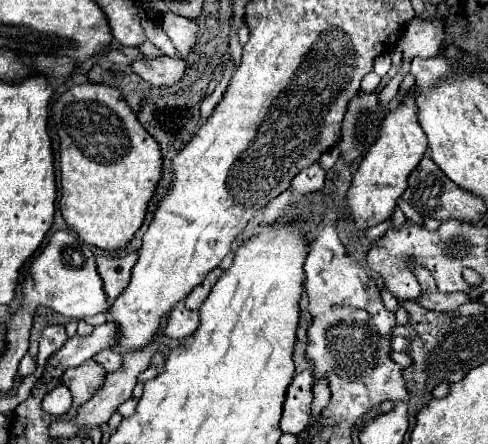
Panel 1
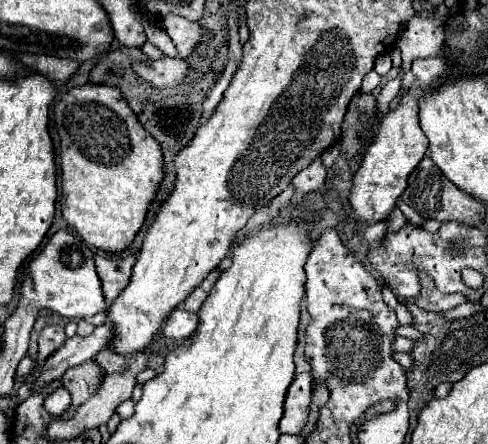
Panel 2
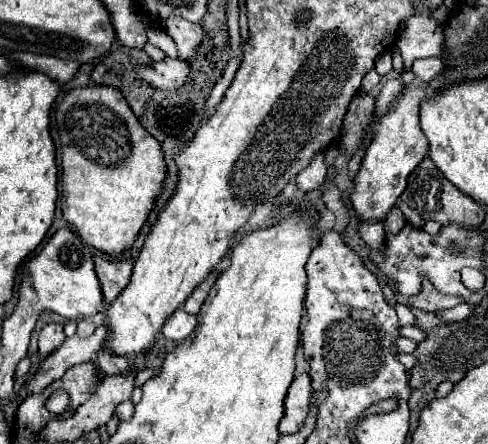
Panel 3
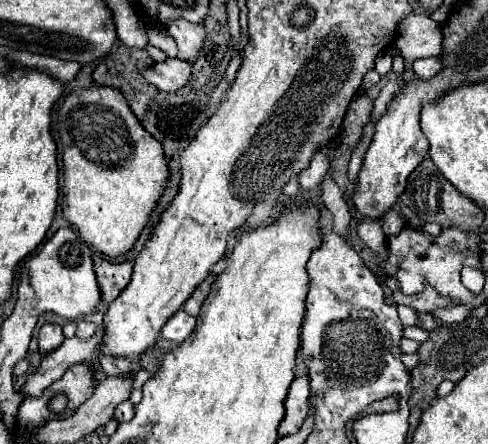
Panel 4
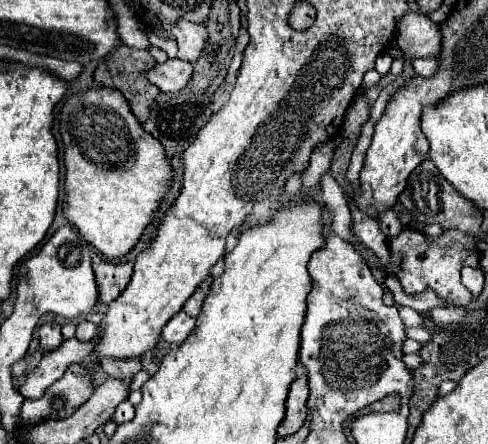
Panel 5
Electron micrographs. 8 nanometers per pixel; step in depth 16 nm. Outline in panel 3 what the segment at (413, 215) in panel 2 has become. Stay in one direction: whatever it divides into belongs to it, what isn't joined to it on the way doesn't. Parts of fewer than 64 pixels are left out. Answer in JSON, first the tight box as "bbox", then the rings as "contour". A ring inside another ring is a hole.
{"bbox":[397,200,425,228],"contour":[[[402,200],[397,201],[397,206],[400,208],[404,216],[406,217],[407,221],[412,224],[412,226],[416,228],[422,228],[425,224],[425,221],[419,216],[419,214],[411,209],[407,204],[402,202]]]}

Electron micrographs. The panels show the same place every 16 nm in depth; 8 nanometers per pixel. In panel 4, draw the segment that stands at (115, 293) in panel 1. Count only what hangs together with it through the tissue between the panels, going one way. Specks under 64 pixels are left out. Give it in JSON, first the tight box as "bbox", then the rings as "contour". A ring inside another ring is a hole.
{"bbox":[94,254,134,304],"contour":[[[94,254],[94,270],[98,276],[104,304],[110,304],[126,288],[126,284],[130,282],[130,276],[132,276],[132,266],[134,266],[132,260],[110,262],[110,260],[102,258],[100,254]]]}

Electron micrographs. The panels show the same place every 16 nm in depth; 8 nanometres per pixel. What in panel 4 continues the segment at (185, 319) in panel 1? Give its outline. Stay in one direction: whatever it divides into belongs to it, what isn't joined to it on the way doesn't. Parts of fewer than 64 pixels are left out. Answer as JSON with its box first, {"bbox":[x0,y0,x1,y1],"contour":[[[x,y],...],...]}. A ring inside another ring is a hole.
{"bbox":[162,308,196,344],"contour":[[[180,308],[180,310],[164,324],[162,336],[164,336],[166,340],[178,344],[178,342],[186,340],[186,338],[192,334],[194,328],[196,328],[196,318],[190,316],[190,314],[186,314],[186,312]]]}

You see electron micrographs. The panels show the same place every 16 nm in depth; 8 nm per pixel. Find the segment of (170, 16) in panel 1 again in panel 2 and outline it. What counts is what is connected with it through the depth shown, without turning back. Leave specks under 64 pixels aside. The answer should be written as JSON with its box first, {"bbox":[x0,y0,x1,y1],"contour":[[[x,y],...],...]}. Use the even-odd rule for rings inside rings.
{"bbox":[164,14,200,58],"contour":[[[176,14],[164,16],[164,32],[172,38],[174,46],[178,48],[178,56],[186,58],[192,54],[198,38],[200,38],[200,26],[196,22],[190,22],[186,18],[180,18]]]}

